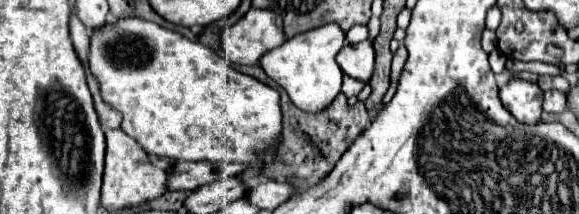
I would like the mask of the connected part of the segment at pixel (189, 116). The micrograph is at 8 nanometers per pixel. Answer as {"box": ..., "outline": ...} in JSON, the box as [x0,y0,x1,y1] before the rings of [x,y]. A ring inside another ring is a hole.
{"box":[88,18,282,166],"outline":[[[122,18],[114,24],[106,24],[104,28],[100,30],[94,30],[92,36],[90,36],[90,56],[88,56],[88,68],[92,70],[92,74],[98,78],[100,82],[100,94],[104,98],[104,102],[108,102],[114,110],[118,110],[124,120],[122,120],[122,130],[136,138],[138,144],[142,144],[142,148],[148,152],[148,154],[154,154],[154,156],[160,156],[160,158],[170,158],[170,160],[192,160],[192,162],[198,162],[198,160],[210,160],[210,162],[240,162],[240,164],[254,164],[254,166],[262,166],[266,160],[272,160],[276,150],[278,150],[278,142],[282,138],[282,112],[280,112],[280,104],[278,104],[278,92],[272,90],[270,86],[258,82],[256,78],[252,76],[246,76],[246,74],[240,74],[236,72],[228,60],[220,54],[216,54],[214,50],[206,48],[204,44],[200,42],[192,42],[188,40],[186,36],[174,32],[174,30],[168,30],[168,28],[162,28],[154,22],[148,22],[148,20],[140,20],[140,18]],[[258,152],[266,152],[266,160],[258,160]]]}

